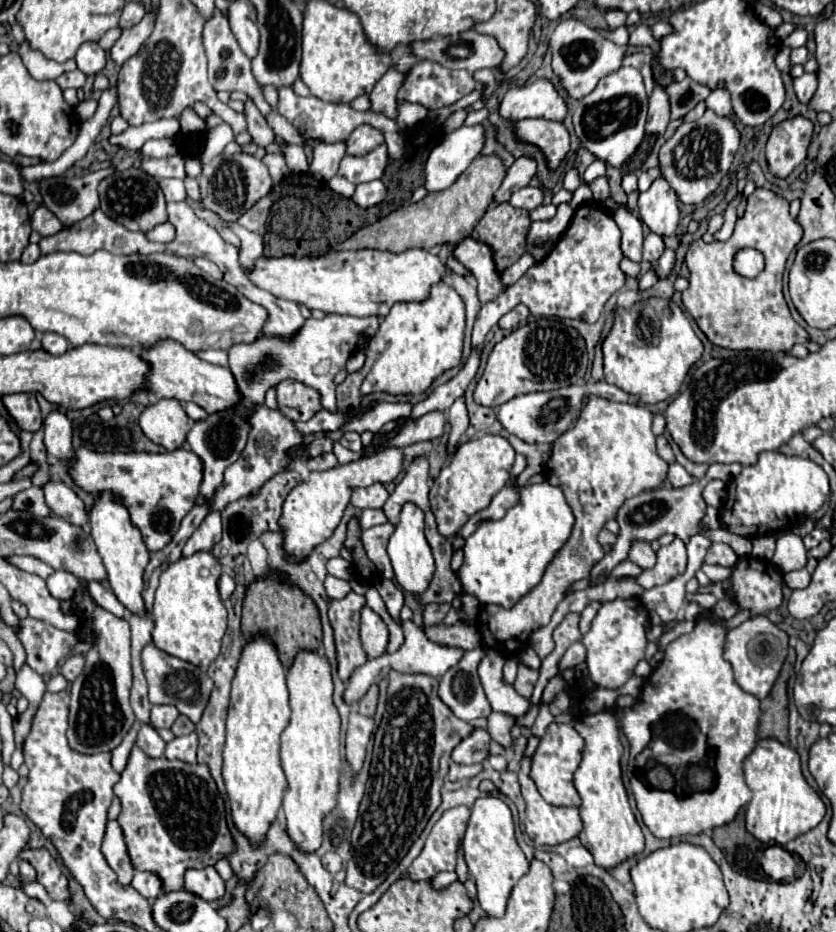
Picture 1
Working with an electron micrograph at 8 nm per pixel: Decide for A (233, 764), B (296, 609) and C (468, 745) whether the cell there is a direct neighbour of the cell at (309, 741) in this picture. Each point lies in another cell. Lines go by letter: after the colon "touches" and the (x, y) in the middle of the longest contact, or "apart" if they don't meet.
A: touches (280, 739)
B: touches (302, 651)
C: apart

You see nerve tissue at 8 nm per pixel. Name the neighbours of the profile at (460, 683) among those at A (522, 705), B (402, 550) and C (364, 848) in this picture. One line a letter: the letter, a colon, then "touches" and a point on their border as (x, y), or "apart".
A: touches (481, 682)
B: apart
C: touches (447, 705)

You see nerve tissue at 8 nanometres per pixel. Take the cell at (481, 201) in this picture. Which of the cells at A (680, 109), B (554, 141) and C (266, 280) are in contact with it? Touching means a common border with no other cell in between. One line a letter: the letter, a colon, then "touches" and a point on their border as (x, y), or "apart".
A: apart
B: apart
C: touches (382, 250)

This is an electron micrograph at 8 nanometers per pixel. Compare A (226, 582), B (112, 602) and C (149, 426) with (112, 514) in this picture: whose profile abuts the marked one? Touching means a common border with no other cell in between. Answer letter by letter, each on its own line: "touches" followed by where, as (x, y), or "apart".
A: apart
B: touches (116, 597)
C: apart

